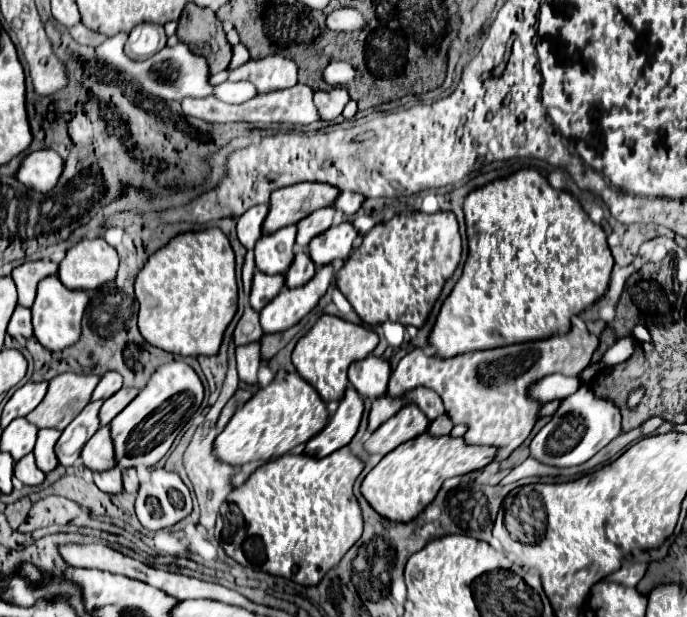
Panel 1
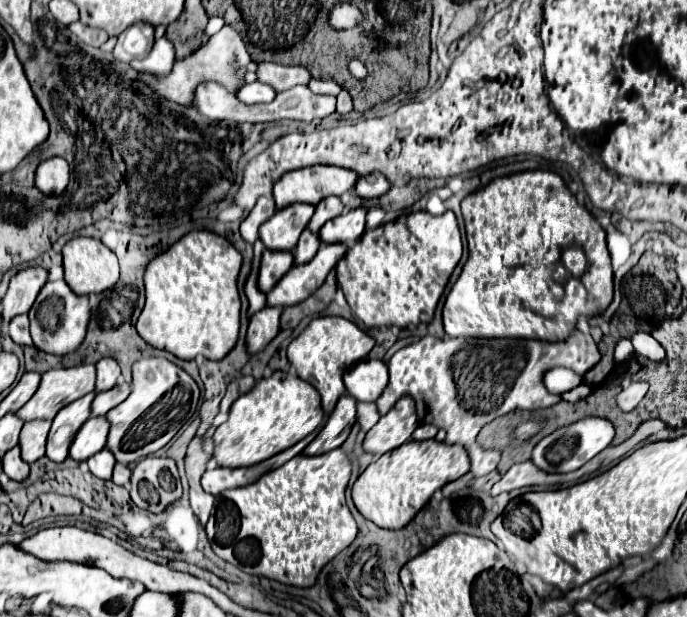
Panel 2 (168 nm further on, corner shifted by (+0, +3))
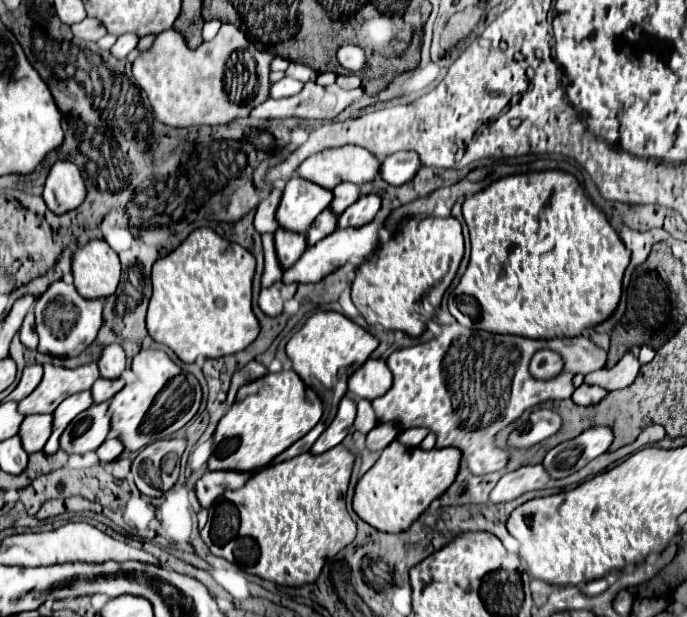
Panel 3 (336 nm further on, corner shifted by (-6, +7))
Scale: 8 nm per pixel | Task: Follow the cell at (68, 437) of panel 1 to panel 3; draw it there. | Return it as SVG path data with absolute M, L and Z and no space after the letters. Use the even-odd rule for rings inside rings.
M80 391L80 393L74 393L70 397L66 397L54 411L54 421L52 421L52 435L50 439L46 441L44 445L44 453L52 455L58 451L58 439L64 431L64 427L68 427L68 423L84 409L88 409L92 405L92 395L90 391Z

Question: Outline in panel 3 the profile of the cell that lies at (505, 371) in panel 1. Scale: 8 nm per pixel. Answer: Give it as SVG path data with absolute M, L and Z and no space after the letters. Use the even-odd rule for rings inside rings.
M454 323L444 325L442 333L428 343L394 351L386 363L394 375L394 385L388 393L372 401L378 423L394 423L398 429L426 427L436 435L438 449L460 449L474 475L488 475L494 471L502 473L508 463L508 453L494 445L494 435L538 403L570 398L574 375L586 375L604 367L606 351L584 335L540 341L494 335ZM538 349L556 351L564 361L562 373L546 381L532 377L528 363Z

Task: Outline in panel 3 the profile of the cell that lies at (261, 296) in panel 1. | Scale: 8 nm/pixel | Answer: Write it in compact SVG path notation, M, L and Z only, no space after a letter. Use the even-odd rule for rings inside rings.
M282 227L274 233L274 241L276 241L276 253L278 253L278 259L280 259L280 265L284 269L292 267L308 247L306 235L286 231Z

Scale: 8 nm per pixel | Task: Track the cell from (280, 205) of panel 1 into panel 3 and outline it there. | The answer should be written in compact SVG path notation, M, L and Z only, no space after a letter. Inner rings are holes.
M344 145L336 149L324 149L308 157L300 167L298 175L312 179L326 189L334 189L342 181L356 185L370 183L380 171L380 161L364 147Z

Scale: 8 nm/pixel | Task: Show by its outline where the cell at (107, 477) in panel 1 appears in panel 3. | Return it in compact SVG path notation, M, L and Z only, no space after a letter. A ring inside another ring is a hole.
M118 437L106 439L106 441L100 445L100 449L96 449L96 453L98 453L98 457L100 457L102 463L110 463L110 461L118 459L122 451L124 451L124 445L122 445L122 441L120 441Z

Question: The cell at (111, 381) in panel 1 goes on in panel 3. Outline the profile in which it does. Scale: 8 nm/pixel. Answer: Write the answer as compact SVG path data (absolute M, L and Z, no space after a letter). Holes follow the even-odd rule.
M116 343L108 345L102 351L102 357L98 361L98 369L100 369L100 377L118 379L120 373L124 371L124 349Z

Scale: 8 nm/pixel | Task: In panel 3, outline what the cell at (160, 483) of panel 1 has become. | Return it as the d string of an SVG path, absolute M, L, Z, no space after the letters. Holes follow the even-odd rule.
M186 437L154 441L146 445L144 449L140 449L136 459L132 461L132 475L134 475L134 483L140 489L140 493L158 497L160 493L168 491L176 483L178 471L174 469L174 473L164 473L162 459L166 455L182 457L184 449L186 449Z

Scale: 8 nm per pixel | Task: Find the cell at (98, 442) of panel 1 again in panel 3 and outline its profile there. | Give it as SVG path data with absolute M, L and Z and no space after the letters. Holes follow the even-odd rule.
M98 403L82 411L72 419L72 423L64 429L60 437L60 449L66 453L84 455L88 451L96 451L110 431L108 403Z

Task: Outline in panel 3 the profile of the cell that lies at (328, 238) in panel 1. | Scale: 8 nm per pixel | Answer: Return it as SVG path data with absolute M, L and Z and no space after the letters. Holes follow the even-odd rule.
M370 193L370 195L362 195L354 205L350 205L340 217L338 217L338 227L362 227L368 221L372 221L376 217L380 209L380 197Z

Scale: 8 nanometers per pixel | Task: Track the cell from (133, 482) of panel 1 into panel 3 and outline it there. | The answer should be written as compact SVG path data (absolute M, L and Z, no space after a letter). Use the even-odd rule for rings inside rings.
M116 459L112 465L112 475L116 479L124 479L130 473L130 459Z

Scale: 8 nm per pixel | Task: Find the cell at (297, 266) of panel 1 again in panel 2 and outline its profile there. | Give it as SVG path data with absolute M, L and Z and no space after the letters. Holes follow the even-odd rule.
M308 229L302 231L300 239L298 239L298 245L296 245L296 251L294 251L294 265L304 265L304 263L310 263L310 259L314 259L316 251L320 247L320 239L316 233L310 233Z

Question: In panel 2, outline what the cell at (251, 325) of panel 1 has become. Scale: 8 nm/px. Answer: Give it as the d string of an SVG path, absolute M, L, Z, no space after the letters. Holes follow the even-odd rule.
M258 263L252 265L252 271L250 271L250 275L246 279L246 285L244 285L244 293L246 293L248 303L250 303L248 319L252 319L252 315L258 313L266 305L266 295L256 287L256 279L258 279Z

